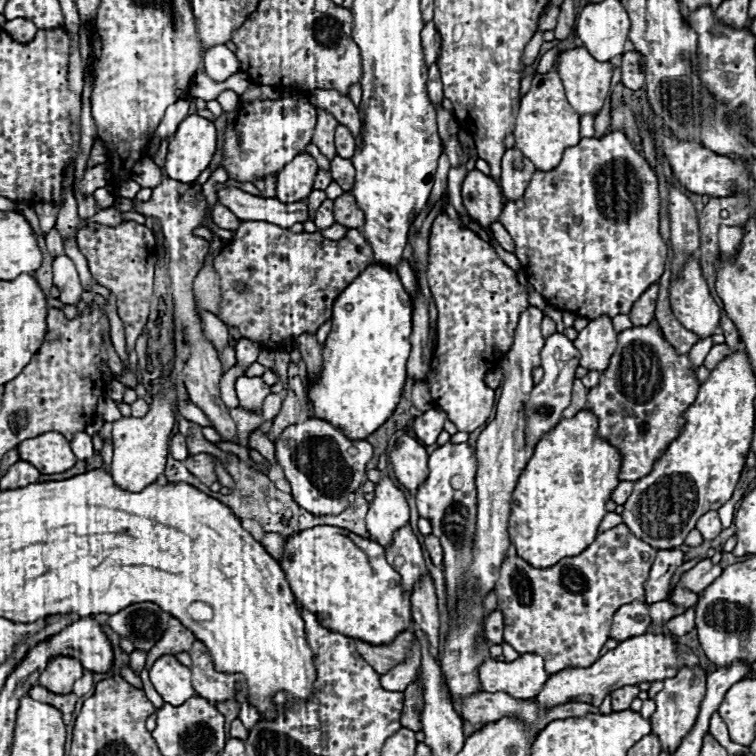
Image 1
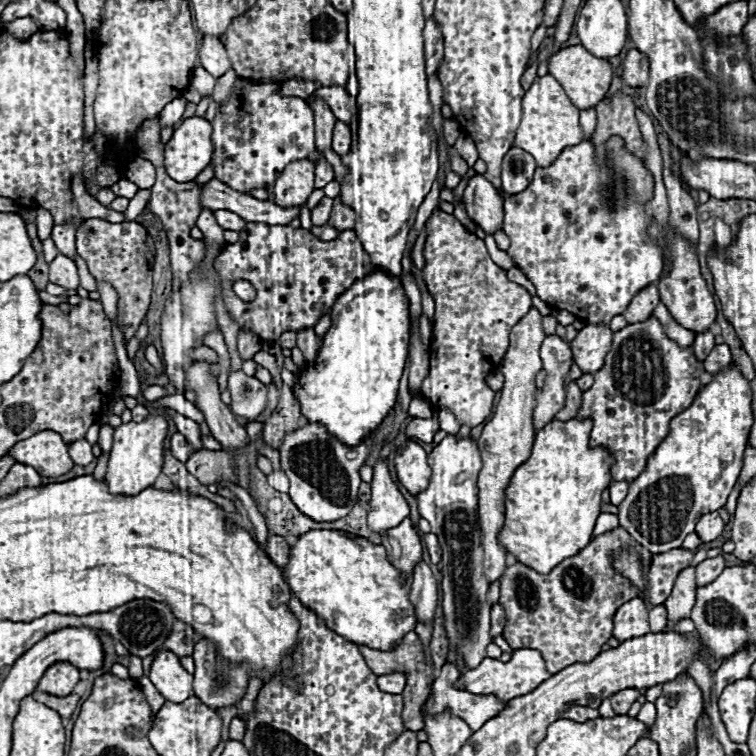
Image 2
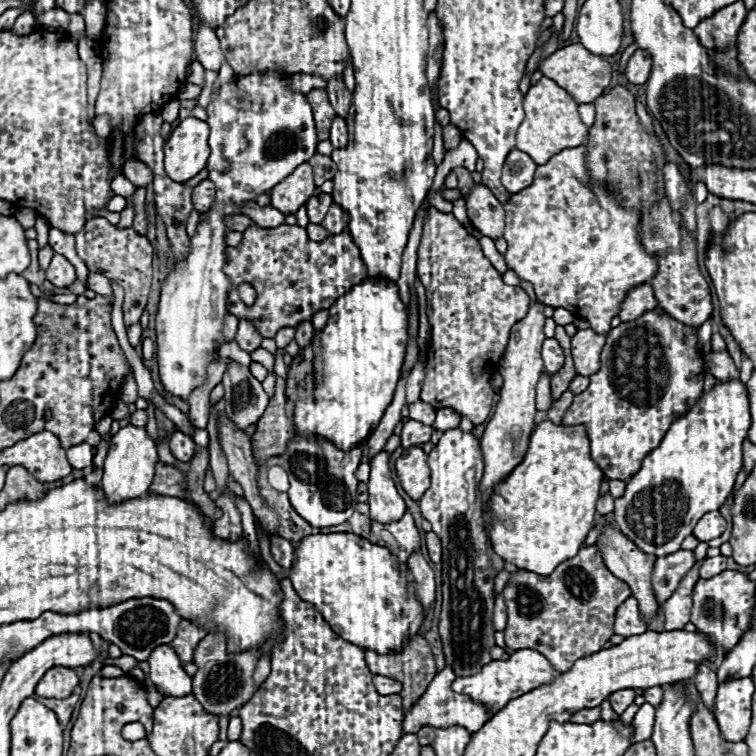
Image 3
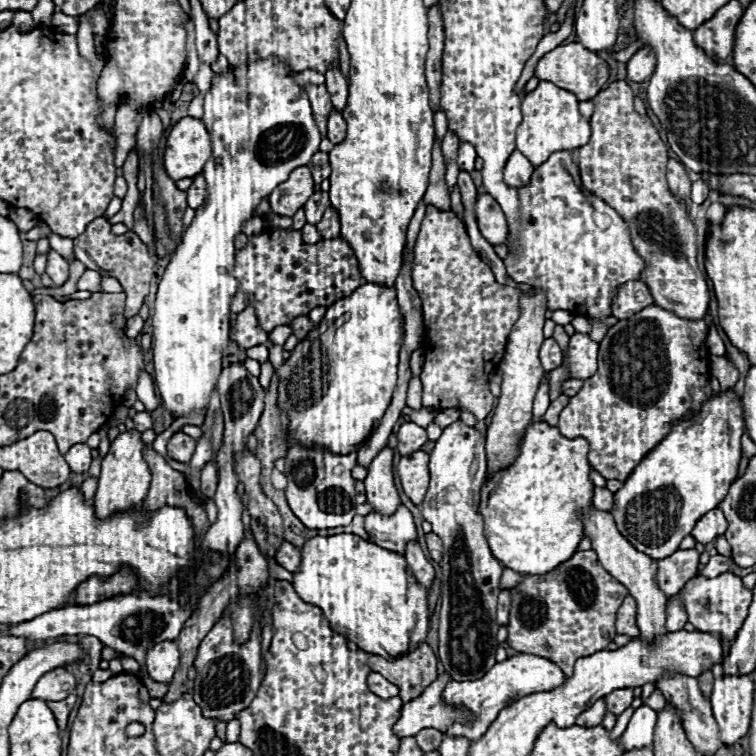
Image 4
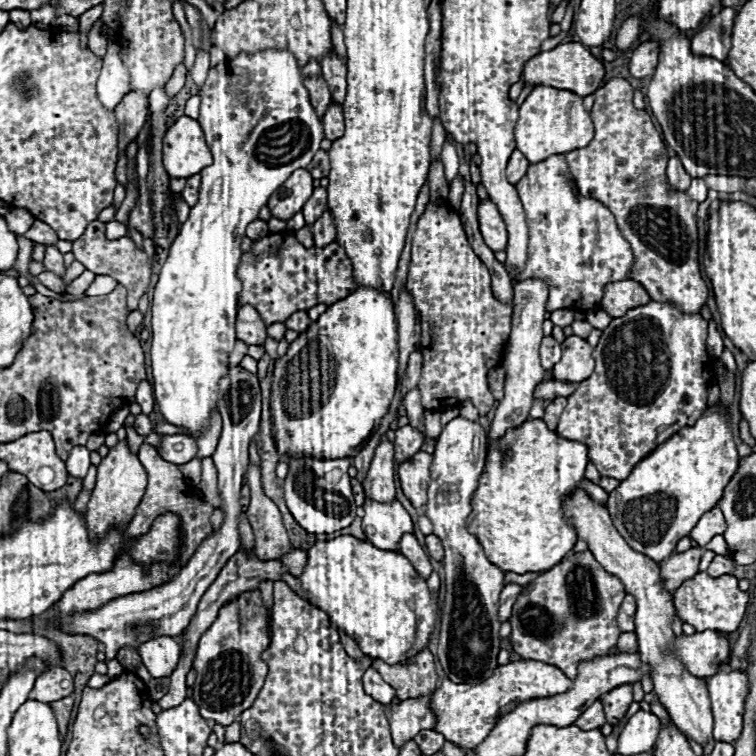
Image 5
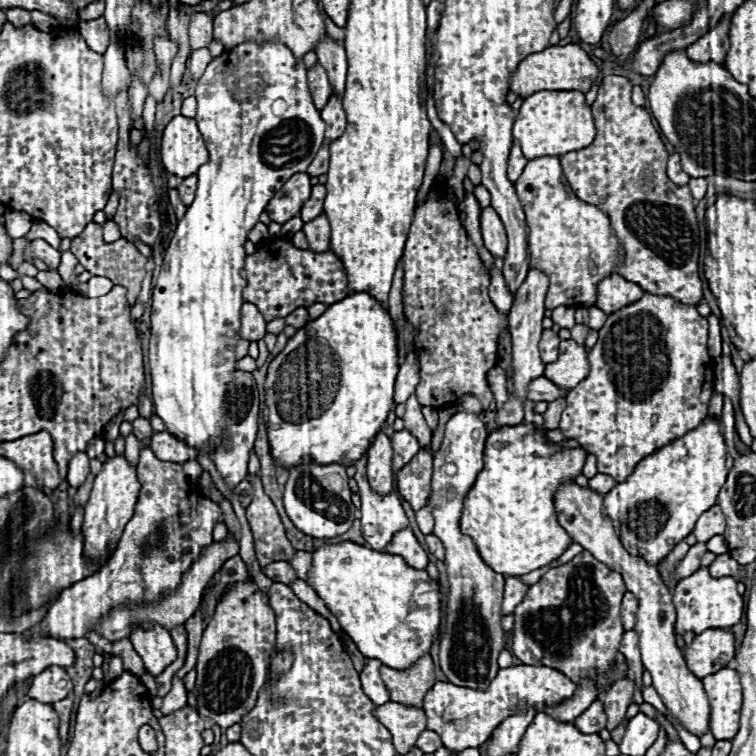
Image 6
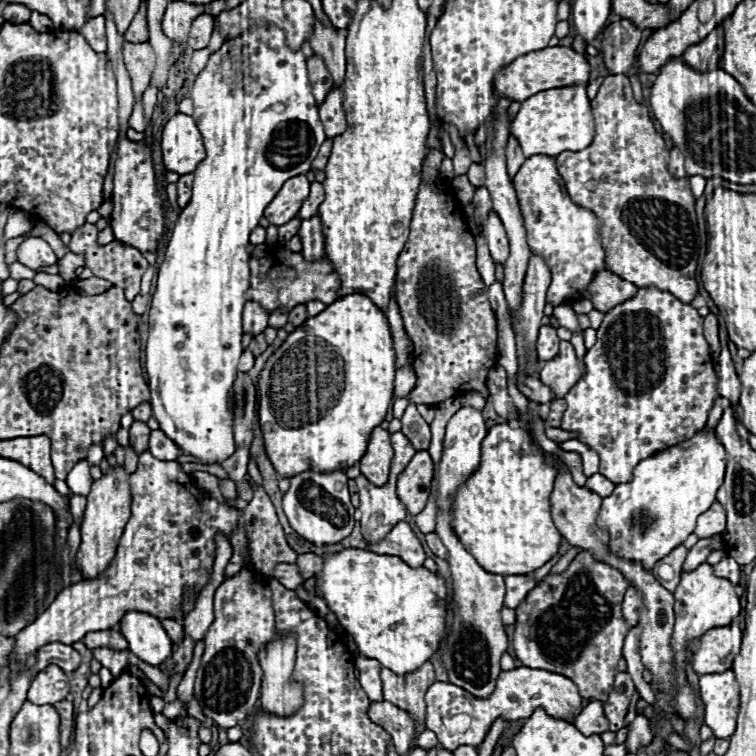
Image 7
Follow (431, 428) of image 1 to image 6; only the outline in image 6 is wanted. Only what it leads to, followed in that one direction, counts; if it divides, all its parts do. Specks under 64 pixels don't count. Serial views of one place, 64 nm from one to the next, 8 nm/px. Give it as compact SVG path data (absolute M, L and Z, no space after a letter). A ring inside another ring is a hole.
M406 430L394 432L392 446L394 446L392 472L396 474L402 466L406 466L414 458L414 454L420 450L420 446L418 446L418 440L414 440L414 436L410 436L410 432L406 432Z

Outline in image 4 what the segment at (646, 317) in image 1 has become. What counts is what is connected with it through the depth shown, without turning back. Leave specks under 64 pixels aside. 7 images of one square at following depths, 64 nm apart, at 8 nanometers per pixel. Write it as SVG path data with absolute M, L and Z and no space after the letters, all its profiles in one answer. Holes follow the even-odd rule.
M626 282L616 288L616 296L612 298L612 316L616 316L618 320L624 320L626 316L632 316L634 312L640 312L650 304L654 304L654 300L646 284Z

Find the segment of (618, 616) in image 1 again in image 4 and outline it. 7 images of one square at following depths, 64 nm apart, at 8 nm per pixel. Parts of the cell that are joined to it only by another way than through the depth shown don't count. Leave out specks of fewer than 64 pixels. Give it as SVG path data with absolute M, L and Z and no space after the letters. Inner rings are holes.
M626 596L620 610L618 610L616 630L618 630L618 634L628 634L628 636L640 634L638 626L636 626L636 602L632 596Z

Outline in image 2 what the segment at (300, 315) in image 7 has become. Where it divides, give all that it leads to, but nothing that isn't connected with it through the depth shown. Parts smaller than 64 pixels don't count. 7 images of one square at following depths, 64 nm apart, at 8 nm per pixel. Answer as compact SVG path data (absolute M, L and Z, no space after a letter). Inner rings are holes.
M304 328L304 330L298 330L296 346L302 350L306 362L314 362L316 360L318 346L320 346L320 338L314 334L312 328Z

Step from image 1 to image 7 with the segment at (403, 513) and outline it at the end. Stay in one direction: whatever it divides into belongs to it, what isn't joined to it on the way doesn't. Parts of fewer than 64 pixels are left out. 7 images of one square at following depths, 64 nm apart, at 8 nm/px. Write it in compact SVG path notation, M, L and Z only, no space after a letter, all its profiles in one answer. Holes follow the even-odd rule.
M376 426L370 434L368 450L360 460L362 474L376 486L386 484L392 456L394 456L394 452L390 446L390 432L384 430L382 426Z

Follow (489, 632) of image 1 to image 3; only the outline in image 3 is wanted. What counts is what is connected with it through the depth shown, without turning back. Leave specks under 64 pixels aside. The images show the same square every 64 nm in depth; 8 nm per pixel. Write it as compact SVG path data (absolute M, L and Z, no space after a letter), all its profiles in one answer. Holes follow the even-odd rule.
M498 594L496 606L494 606L494 628L504 630L504 626L506 626L506 602L504 602L504 596Z

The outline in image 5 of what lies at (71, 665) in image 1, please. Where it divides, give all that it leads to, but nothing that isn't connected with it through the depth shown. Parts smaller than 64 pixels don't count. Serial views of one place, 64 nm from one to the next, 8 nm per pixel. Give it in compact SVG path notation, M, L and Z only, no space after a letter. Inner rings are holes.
M54 666L36 678L36 684L30 692L30 698L50 704L50 702L56 702L56 700L70 696L72 692L74 692L72 676L62 666Z

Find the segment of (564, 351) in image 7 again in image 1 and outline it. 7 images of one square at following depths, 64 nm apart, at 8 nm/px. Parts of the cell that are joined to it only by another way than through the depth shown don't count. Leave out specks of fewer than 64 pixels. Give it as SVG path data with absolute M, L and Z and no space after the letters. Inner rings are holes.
M608 316L590 320L574 340L574 346L580 352L580 366L602 372L602 368L606 368L606 360L610 360L610 352L614 352L614 336L616 332Z

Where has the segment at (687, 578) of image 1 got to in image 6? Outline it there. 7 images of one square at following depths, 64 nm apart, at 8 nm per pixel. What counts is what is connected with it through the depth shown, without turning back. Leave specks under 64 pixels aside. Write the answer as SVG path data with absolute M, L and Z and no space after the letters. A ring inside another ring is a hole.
M720 554L712 562L712 566L710 566L710 574L714 578L720 578L720 576L732 576L732 578L736 578L736 574L738 574L738 562L730 560L730 554Z

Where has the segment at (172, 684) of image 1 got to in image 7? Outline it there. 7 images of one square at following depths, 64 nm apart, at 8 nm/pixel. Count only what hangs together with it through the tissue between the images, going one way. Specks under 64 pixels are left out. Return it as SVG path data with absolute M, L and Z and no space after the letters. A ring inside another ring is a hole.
M130 610L122 616L120 620L120 632L122 636L128 640L128 646L130 650L144 662L148 662L150 666L158 666L162 664L166 658L172 656L172 640L168 638L168 634L164 632L160 620L156 616L150 616L146 612L136 612L136 610Z

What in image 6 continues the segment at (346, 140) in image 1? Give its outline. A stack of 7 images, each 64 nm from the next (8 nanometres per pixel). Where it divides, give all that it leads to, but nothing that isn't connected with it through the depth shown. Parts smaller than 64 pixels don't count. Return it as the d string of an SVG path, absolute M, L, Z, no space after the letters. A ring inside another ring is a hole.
M332 94L328 104L320 110L322 120L326 122L326 138L328 140L336 140L338 136L342 136L344 128L346 128L346 114L342 110L342 96L340 94Z

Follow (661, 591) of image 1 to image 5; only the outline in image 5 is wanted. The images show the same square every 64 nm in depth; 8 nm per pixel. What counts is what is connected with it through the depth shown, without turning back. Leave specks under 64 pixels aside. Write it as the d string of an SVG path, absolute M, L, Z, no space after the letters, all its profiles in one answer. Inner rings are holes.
M694 546L682 554L672 554L670 558L666 558L660 564L660 576L666 590L674 592L684 580L694 576L698 572L698 562L704 552L706 550L702 546Z

